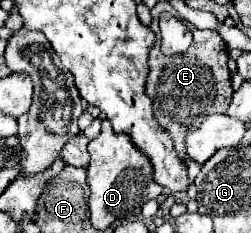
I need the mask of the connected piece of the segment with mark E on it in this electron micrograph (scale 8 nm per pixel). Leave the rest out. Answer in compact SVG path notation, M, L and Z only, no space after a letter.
M190 27L190 31L194 33L194 43L180 55L162 55L160 41L156 41L154 49L150 51L150 73L146 81L146 95L152 99L154 117L170 133L180 159L186 159L184 137L188 131L196 129L208 115L224 113L232 99L230 71L226 67L228 47L224 39L216 31L200 31L196 27Z

